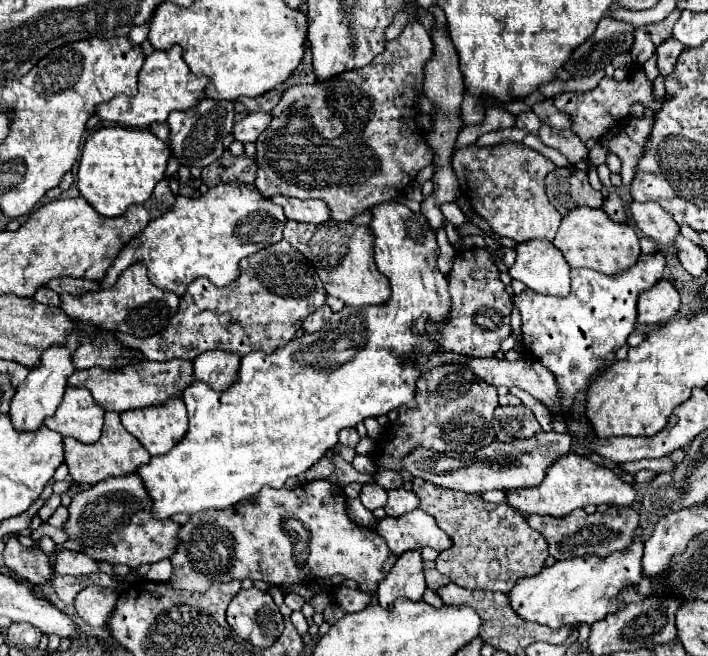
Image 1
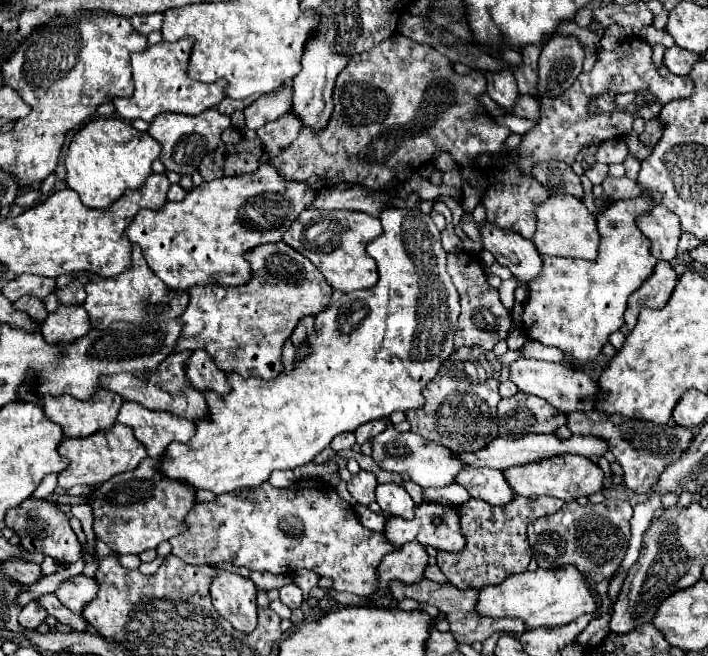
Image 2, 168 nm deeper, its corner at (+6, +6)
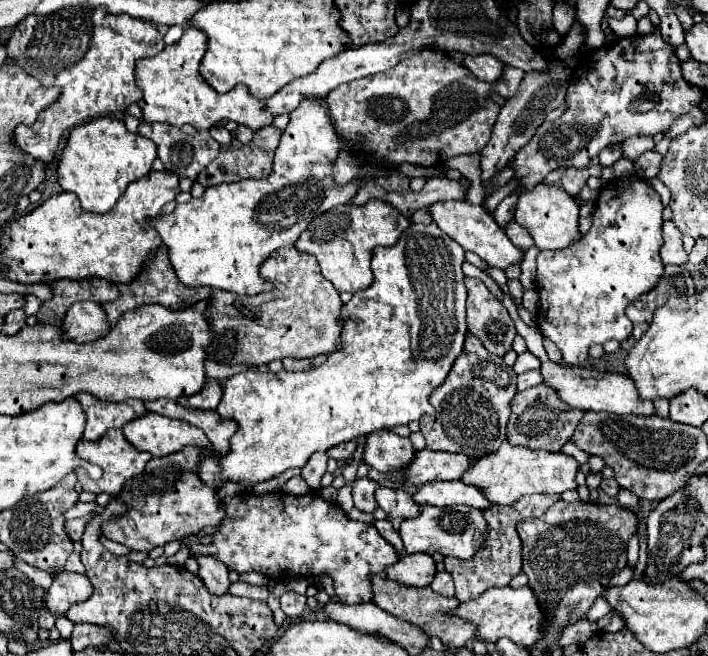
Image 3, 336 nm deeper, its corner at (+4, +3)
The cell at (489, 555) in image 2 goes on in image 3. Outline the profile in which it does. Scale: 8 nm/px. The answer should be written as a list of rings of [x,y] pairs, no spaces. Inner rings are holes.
[[[534,493],[534,495],[524,495],[522,499],[518,499],[512,505],[492,505],[484,511],[484,517],[488,521],[488,537],[486,537],[486,545],[482,547],[482,551],[478,551],[470,561],[462,561],[456,557],[444,559],[446,571],[454,579],[456,599],[460,603],[482,595],[486,589],[506,587],[510,583],[510,579],[520,573],[520,569],[522,569],[522,543],[520,543],[520,537],[516,533],[516,523],[522,519],[544,515],[546,509],[550,505],[554,505],[558,499],[560,499],[560,495]]]

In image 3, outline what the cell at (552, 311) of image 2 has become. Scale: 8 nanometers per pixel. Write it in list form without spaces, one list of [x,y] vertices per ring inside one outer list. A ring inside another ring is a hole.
[[[628,175],[612,179],[610,185],[604,185],[598,195],[592,227],[584,235],[584,239],[562,251],[540,251],[536,259],[536,283],[540,293],[538,325],[544,337],[552,339],[558,345],[566,365],[584,365],[584,361],[588,359],[588,347],[592,343],[606,343],[608,339],[624,341],[632,335],[632,321],[626,317],[624,309],[642,293],[652,291],[664,273],[664,263],[660,259],[664,223],[662,209],[664,205],[660,201],[660,195],[644,177]]]

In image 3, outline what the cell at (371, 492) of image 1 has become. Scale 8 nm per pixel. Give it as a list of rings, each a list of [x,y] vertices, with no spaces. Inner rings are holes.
[[[368,477],[364,479],[356,479],[352,483],[352,499],[354,499],[354,507],[358,511],[364,513],[374,513],[378,509],[378,503],[374,499],[374,491],[378,489],[376,481],[368,481]]]

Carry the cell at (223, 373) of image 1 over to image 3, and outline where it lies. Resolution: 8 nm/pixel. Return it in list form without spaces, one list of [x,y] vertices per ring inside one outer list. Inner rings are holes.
[[[208,379],[208,385],[204,385],[204,393],[196,393],[196,397],[188,397],[186,405],[194,409],[216,409],[222,397],[222,387],[216,379]]]

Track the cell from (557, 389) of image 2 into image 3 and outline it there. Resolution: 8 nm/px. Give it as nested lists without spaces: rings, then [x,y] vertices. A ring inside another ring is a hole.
[[[548,357],[544,361],[544,369],[540,367],[544,381],[554,387],[560,397],[578,409],[584,411],[606,411],[606,413],[616,413],[616,415],[642,415],[650,417],[656,415],[656,407],[648,399],[640,399],[634,381],[624,375],[624,373],[604,373],[596,369],[582,369],[582,367],[564,367],[558,363],[552,363]]]

